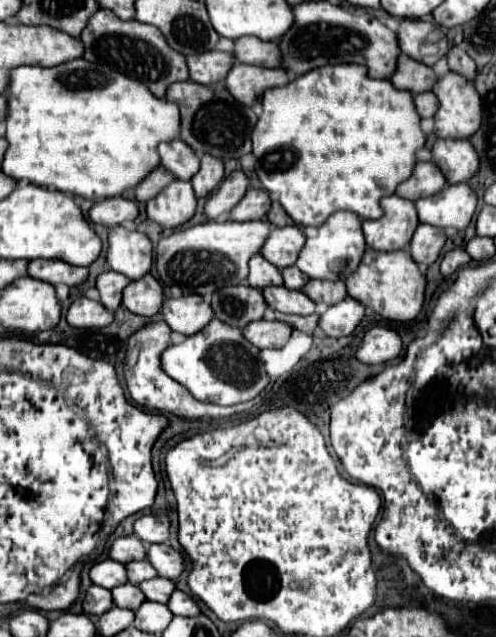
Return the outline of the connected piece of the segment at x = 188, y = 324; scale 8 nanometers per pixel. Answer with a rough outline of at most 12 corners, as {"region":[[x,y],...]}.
{"region":[[197,293],[167,299],[161,315],[173,331],[199,333],[213,319]]}

